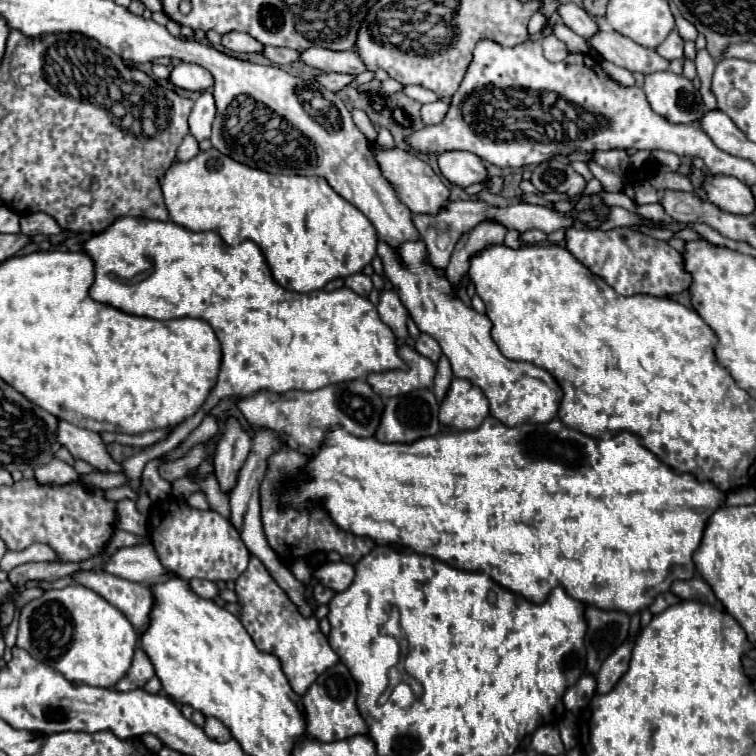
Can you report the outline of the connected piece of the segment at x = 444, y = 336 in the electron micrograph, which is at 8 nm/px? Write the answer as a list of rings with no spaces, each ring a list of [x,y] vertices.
[[[378,240],[378,256],[382,258],[384,276],[392,282],[418,330],[432,336],[440,344],[456,378],[464,378],[484,392],[490,402],[490,416],[510,426],[522,422],[550,422],[556,416],[562,398],[562,390],[556,380],[546,370],[528,362],[508,360],[500,352],[490,336],[492,322],[488,316],[468,308],[454,294],[444,270],[438,270],[430,264],[426,244],[422,240],[402,242],[400,246],[390,246]]]

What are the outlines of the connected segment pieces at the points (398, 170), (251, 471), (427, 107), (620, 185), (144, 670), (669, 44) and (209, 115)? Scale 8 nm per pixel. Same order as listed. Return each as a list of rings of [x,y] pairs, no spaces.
[[[372,144],[370,152],[374,152],[374,160],[378,160],[382,176],[394,186],[402,204],[406,204],[414,214],[436,214],[448,202],[446,184],[434,174],[434,170],[426,162],[416,158],[412,152],[402,148],[382,148],[378,144]]]
[[[256,430],[252,442],[252,450],[248,454],[248,460],[244,462],[240,476],[238,476],[238,484],[236,488],[230,492],[230,510],[232,510],[232,526],[240,532],[242,542],[246,544],[246,548],[258,556],[262,560],[262,564],[268,568],[268,572],[274,576],[274,580],[278,582],[278,586],[290,596],[290,600],[296,606],[304,604],[304,584],[298,582],[294,578],[294,574],[282,566],[282,562],[278,560],[278,556],[274,554],[274,550],[268,546],[264,528],[262,528],[262,518],[260,518],[260,482],[262,482],[262,472],[266,472],[266,460],[270,458],[270,452],[274,452],[274,448],[278,448],[278,440],[282,440],[282,444],[286,444],[286,436],[278,434],[278,432],[270,432],[270,430]]]
[[[438,100],[438,102],[432,102],[432,104],[424,104],[422,106],[422,122],[426,126],[438,124],[446,116],[446,112],[448,112],[448,104],[444,100]]]
[[[590,162],[589,168],[606,192],[618,193],[624,189],[624,182],[621,176],[602,168],[595,162]]]
[[[136,648],[134,652],[134,660],[132,660],[132,666],[128,670],[128,674],[116,684],[118,690],[122,692],[130,692],[130,690],[136,690],[136,688],[144,688],[144,684],[154,676],[154,666],[152,662],[148,660],[146,652],[142,648]]]
[[[672,30],[668,34],[668,38],[656,48],[656,52],[666,58],[666,60],[674,60],[674,58],[682,58],[684,56],[684,40],[680,38],[680,34],[676,30]]]
[[[202,92],[190,112],[190,134],[194,134],[196,140],[210,138],[210,128],[212,128],[215,116],[214,96],[210,92]]]

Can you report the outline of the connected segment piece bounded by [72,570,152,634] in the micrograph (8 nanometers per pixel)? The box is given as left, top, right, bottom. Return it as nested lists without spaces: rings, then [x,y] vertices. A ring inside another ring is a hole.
[[[78,570],[72,574],[72,580],[100,594],[104,600],[108,600],[112,606],[124,612],[124,616],[132,622],[138,634],[142,634],[144,628],[148,626],[148,614],[152,610],[152,592],[146,584],[128,582],[104,570],[100,572]]]

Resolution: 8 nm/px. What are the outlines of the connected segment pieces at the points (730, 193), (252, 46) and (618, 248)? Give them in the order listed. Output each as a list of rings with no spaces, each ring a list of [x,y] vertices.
[[[706,176],[704,190],[712,204],[718,204],[724,212],[748,216],[754,212],[754,194],[746,184],[732,176]]]
[[[228,32],[222,36],[222,46],[232,52],[260,52],[262,44],[246,32]]]
[[[628,228],[614,230],[566,230],[566,248],[594,274],[606,280],[618,294],[650,294],[650,296],[668,296],[682,292],[690,286],[690,274],[682,268],[682,256],[678,250],[670,248],[662,240],[632,232]]]

